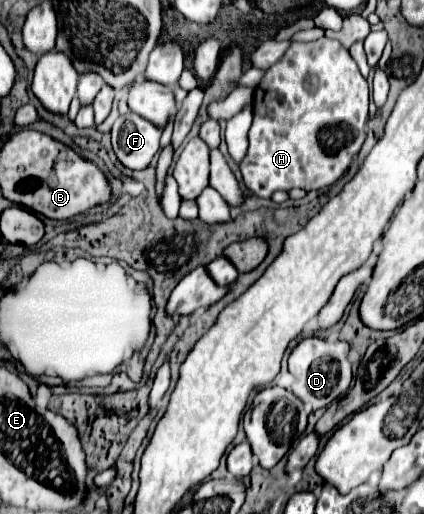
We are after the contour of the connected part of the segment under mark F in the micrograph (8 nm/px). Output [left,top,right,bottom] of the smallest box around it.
[112,114,160,170]

